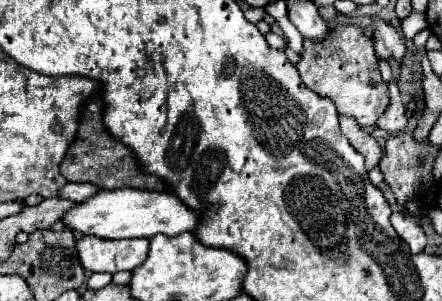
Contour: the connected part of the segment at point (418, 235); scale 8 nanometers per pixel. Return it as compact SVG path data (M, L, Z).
M394 212L390 216L390 222L394 226L394 230L398 232L398 236L410 246L412 254L420 254L426 246L426 236L424 230L420 228L420 224L414 220L414 216L406 214L406 212Z

